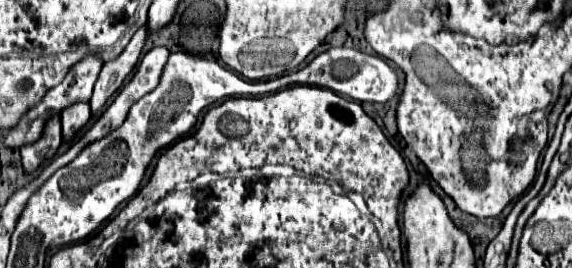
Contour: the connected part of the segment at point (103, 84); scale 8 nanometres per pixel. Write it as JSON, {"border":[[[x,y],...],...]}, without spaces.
{"border":[[[147,24],[133,34],[131,42],[125,46],[125,50],[119,54],[119,58],[103,64],[103,70],[95,82],[93,96],[89,100],[93,112],[101,110],[103,104],[123,86],[125,78],[131,74],[131,70],[135,68],[135,64],[141,56],[145,40],[147,40]]]}

